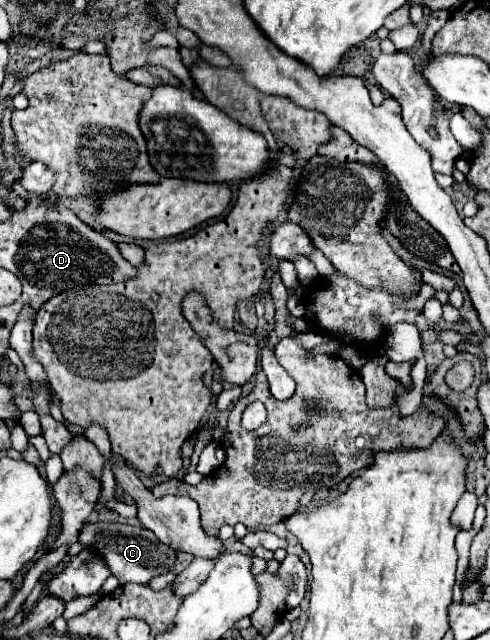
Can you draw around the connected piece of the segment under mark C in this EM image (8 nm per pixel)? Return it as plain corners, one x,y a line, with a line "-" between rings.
96,518
86,520
84,526
80,528
78,544
82,544
82,548
96,550
94,554
102,556
102,562
106,562
108,570
112,572
114,578
118,578
120,584
128,584
128,582
148,584
154,576
166,574
176,560
176,552
160,544
152,532
148,532
142,526
132,526
124,522
106,522

